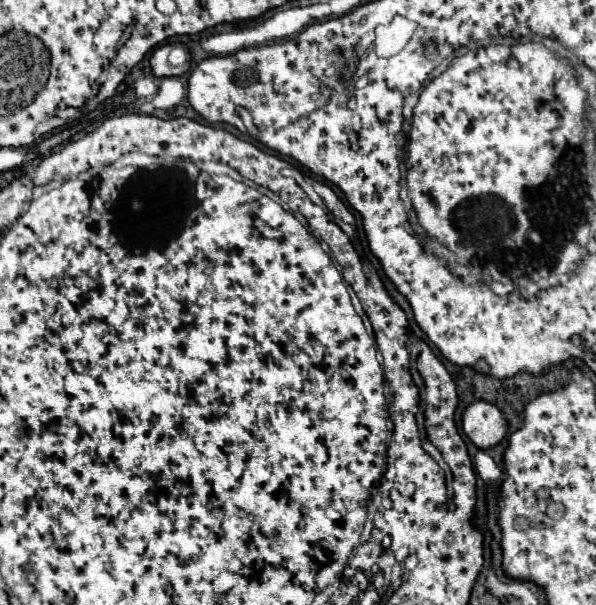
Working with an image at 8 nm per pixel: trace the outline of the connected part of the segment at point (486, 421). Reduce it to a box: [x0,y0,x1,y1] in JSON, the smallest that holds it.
[463,401,507,449]

